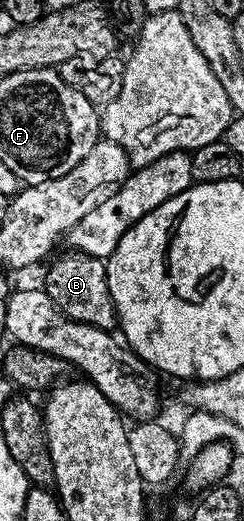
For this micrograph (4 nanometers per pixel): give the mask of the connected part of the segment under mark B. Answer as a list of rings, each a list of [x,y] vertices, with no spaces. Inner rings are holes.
[[[77,251],[66,253],[60,254],[58,258],[55,256],[49,262],[50,270],[47,271],[46,282],[44,282],[47,295],[68,319],[88,323],[92,327],[113,330],[118,325],[118,312],[114,309],[114,300],[108,287],[106,261],[87,253]]]

